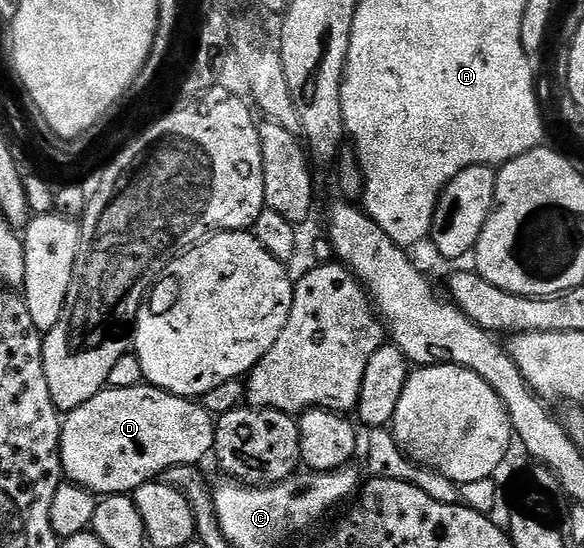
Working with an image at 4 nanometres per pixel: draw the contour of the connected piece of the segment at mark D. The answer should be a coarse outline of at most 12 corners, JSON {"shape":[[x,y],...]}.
{"shape":[[157,386],[67,411],[60,469],[131,495],[212,454],[216,424]]}

